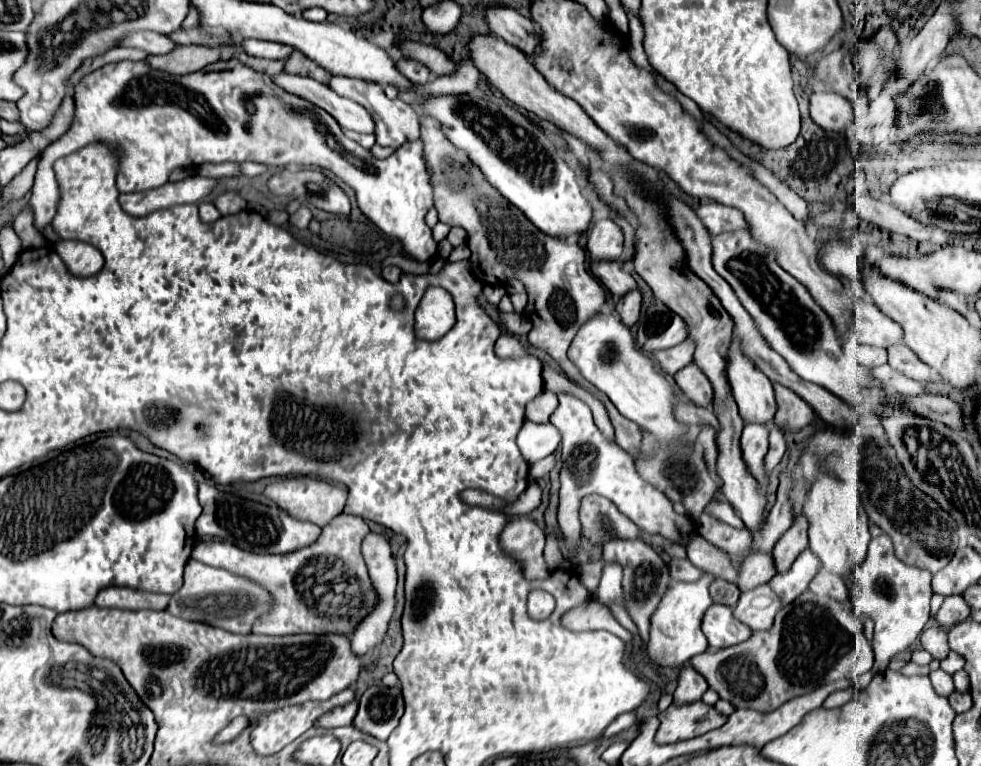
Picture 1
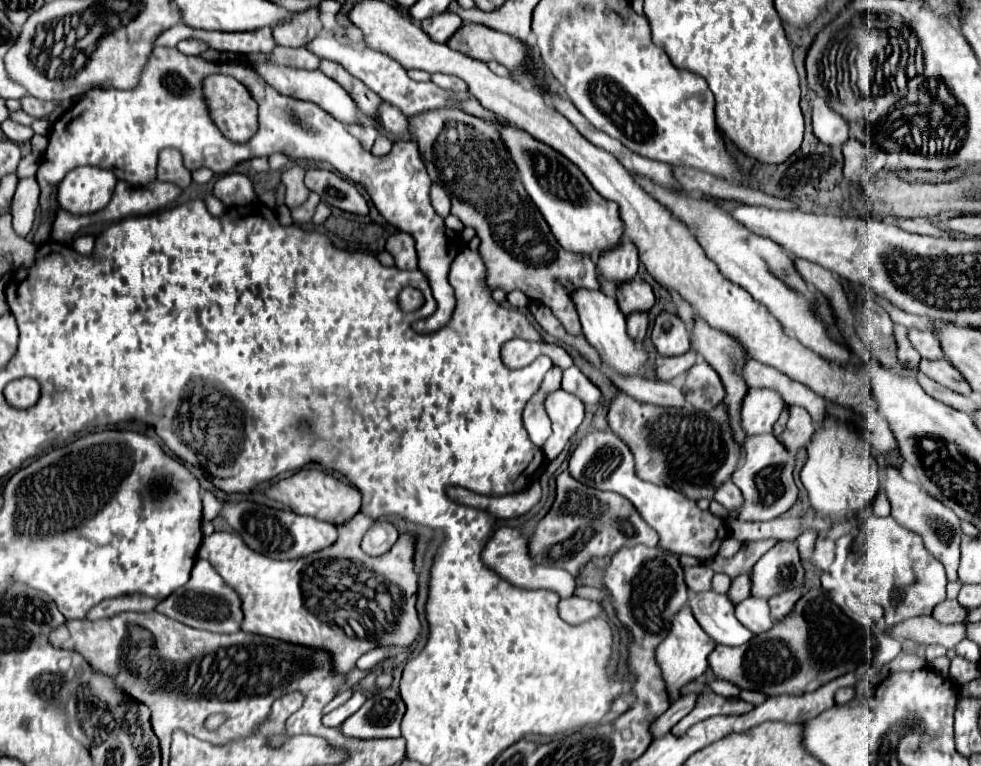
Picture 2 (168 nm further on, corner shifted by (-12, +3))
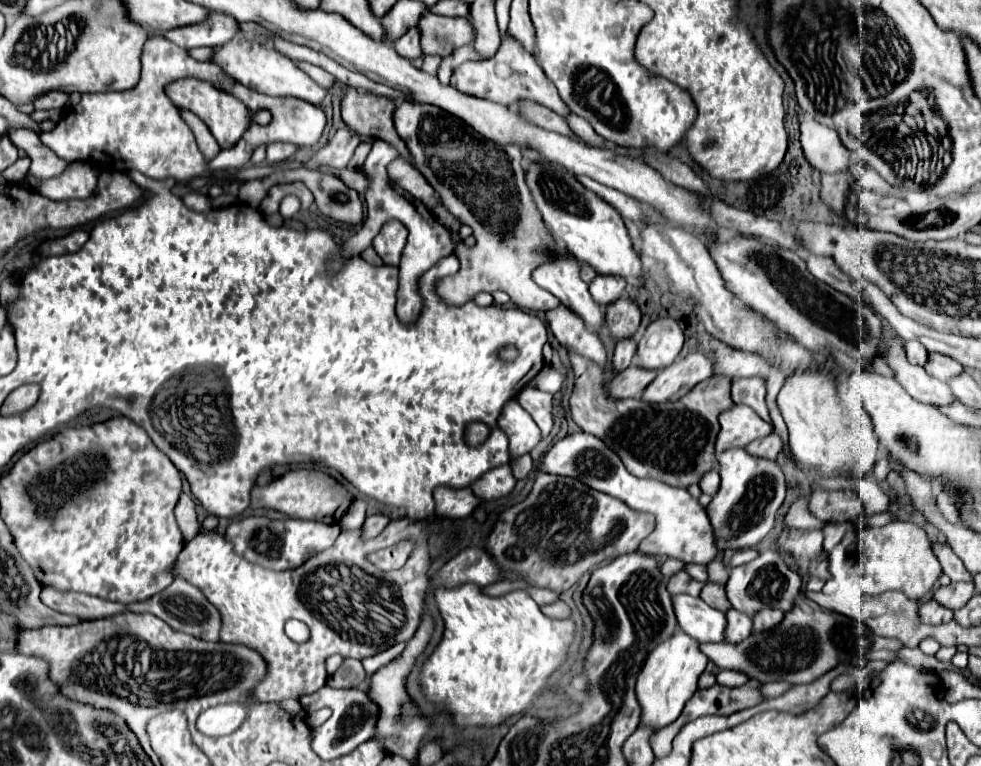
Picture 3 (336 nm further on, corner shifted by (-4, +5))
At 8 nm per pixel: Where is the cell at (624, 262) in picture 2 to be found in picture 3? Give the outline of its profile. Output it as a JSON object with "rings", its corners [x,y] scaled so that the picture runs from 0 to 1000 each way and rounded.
{"rings":[[[610,359],[601,369],[601,385],[612,401],[620,401],[622,396],[626,396],[626,390],[632,390],[636,375],[638,375],[638,367],[634,362]]]}

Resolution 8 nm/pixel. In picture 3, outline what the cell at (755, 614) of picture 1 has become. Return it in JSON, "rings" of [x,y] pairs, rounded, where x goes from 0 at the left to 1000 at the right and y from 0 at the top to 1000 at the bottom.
{"rings":[[[744,795],[740,800],[742,819],[740,819],[740,839],[754,839],[767,826],[767,805]]]}

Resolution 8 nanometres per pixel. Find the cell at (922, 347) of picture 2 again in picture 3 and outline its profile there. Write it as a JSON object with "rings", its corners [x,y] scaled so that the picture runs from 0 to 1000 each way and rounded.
{"rings":[[[948,461],[942,482],[946,490],[950,490],[958,497],[968,497],[968,492],[977,492],[983,484],[983,479],[977,471],[968,469],[964,463],[958,463],[958,461]]]}

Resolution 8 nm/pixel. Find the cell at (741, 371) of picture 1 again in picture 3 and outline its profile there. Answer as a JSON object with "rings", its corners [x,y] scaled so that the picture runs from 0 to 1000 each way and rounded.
{"rings":[[[748,529],[734,544],[734,565],[730,573],[730,589],[736,591],[744,584],[760,584],[769,573],[777,573],[787,565],[787,555],[775,547],[765,531]]]}

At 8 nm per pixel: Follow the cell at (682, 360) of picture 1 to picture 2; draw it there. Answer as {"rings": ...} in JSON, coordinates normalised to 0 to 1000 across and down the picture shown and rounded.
{"rings":[[[701,458],[697,463],[689,463],[689,466],[669,466],[669,490],[673,497],[685,497],[687,492],[697,490],[705,477],[709,474],[709,461]]]}

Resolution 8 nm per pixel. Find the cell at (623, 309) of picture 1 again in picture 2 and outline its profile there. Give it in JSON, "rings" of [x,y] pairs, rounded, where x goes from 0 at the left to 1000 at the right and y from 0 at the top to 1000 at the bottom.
{"rings":[[[648,406],[648,409],[642,409],[638,411],[638,419],[640,419],[640,435],[646,445],[654,448],[656,437],[659,437],[659,430],[661,430],[661,409],[659,406]]]}

